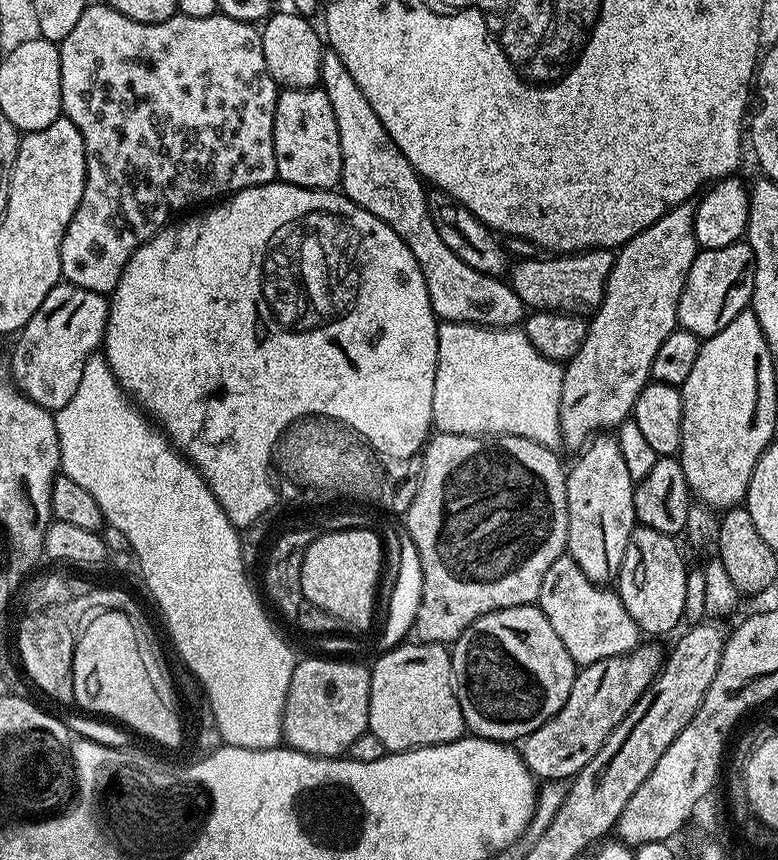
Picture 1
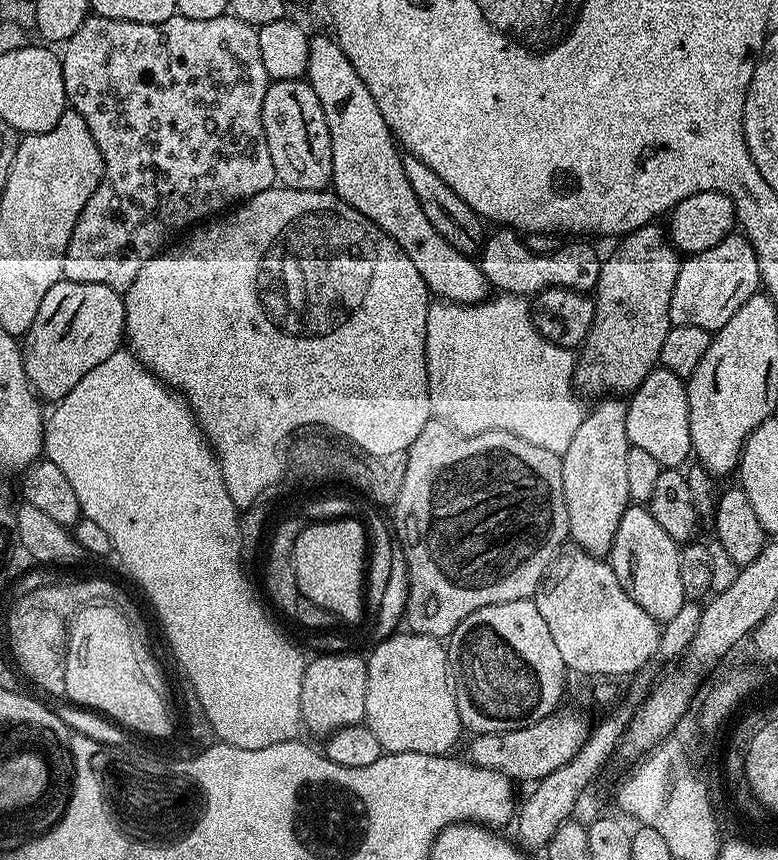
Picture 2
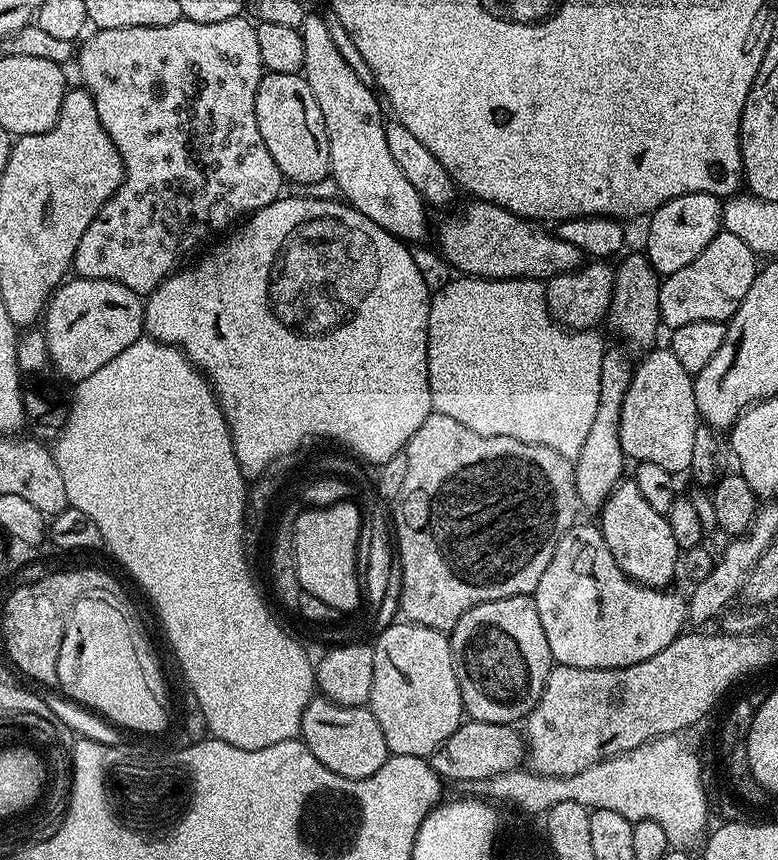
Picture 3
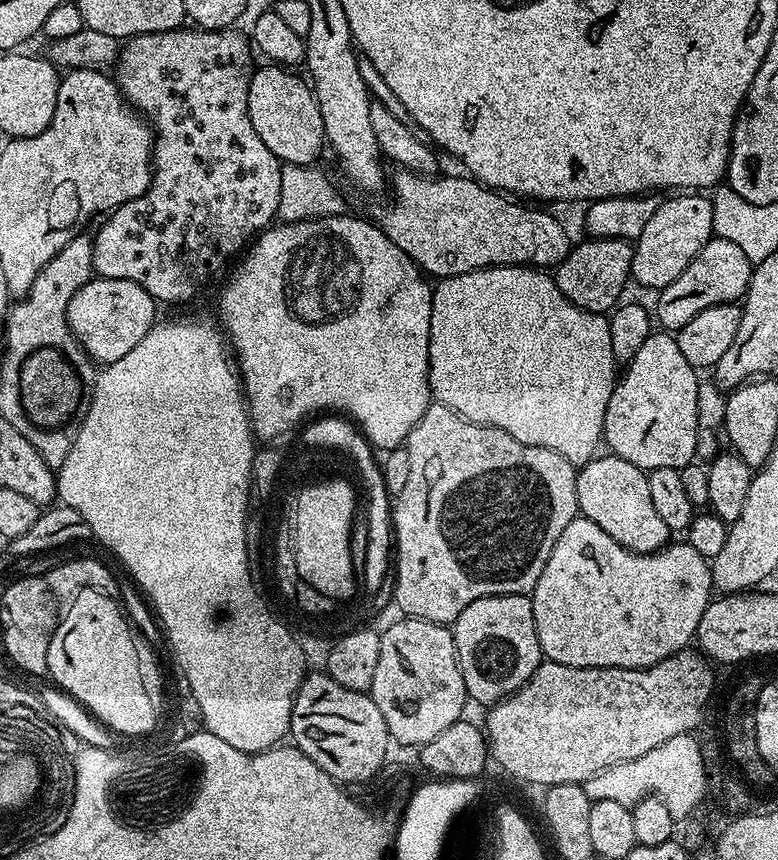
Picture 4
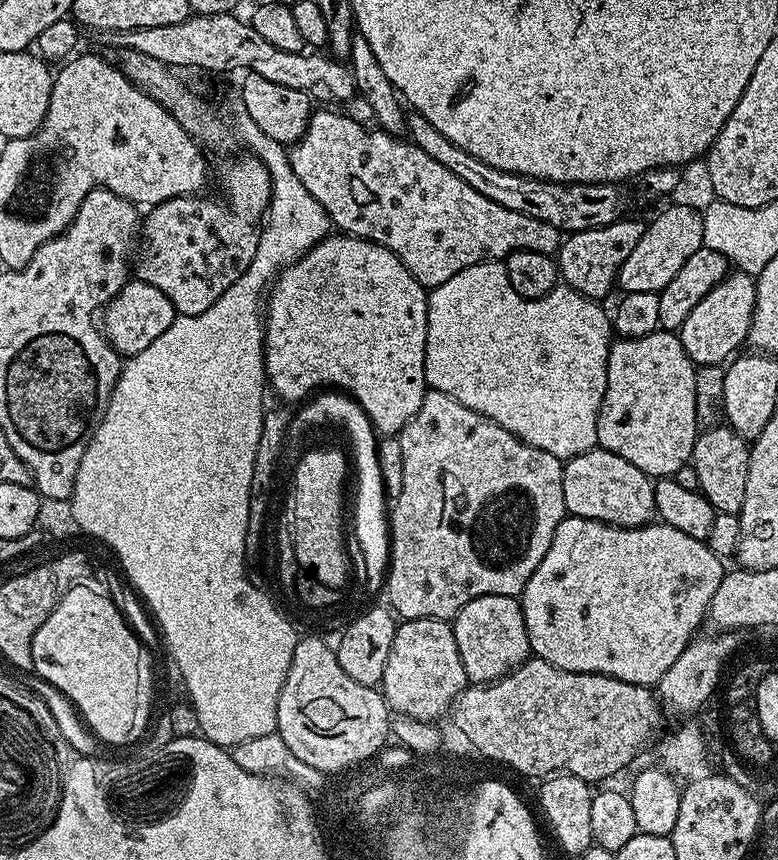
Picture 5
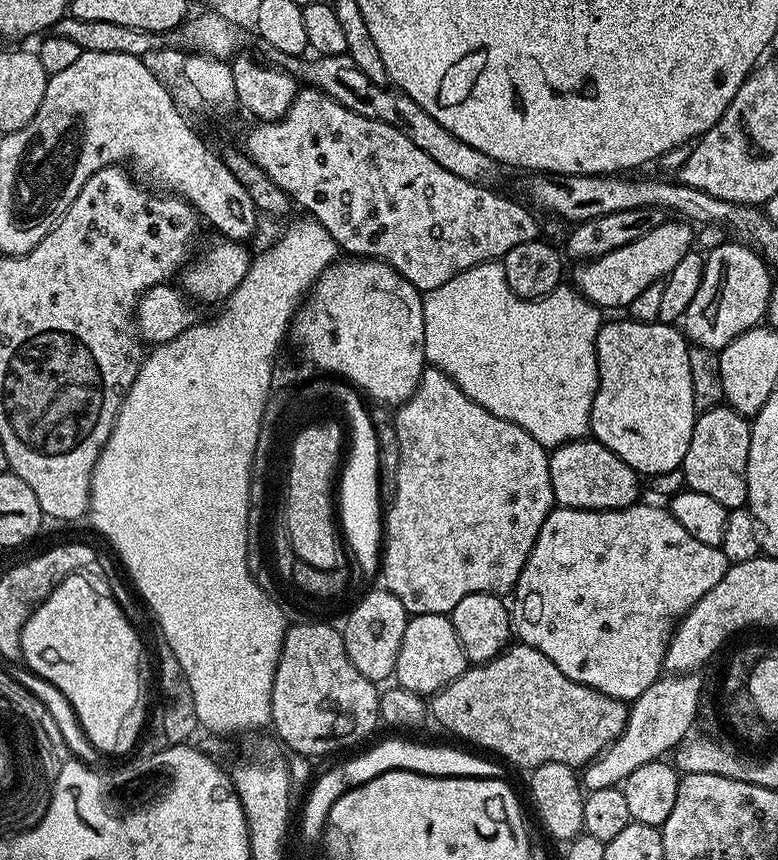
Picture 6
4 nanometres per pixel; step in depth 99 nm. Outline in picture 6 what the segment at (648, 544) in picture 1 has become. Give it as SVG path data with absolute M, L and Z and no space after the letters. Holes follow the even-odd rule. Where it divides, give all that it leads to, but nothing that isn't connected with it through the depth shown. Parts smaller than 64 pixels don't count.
M595 438L571 440L568 444L551 449L548 465L552 499L559 507L618 510L629 508L641 499L642 480L638 473Z

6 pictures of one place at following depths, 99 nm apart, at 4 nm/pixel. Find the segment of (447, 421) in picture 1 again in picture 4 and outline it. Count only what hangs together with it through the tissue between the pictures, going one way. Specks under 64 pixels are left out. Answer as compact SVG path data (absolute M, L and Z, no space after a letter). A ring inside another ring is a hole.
M509 266L507 268L479 268L466 274L443 277L432 289L432 309L430 310L430 346L428 347L428 384L432 388L432 399L437 404L445 404L462 418L475 424L485 424L497 428L510 438L530 446L542 446L562 454L570 463L583 466L597 455L604 434L606 402L618 379L618 363L610 344L609 317L599 312L582 310L574 306L558 290L555 279L547 271L535 266Z

